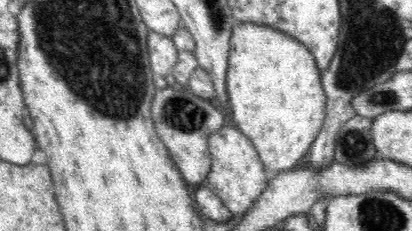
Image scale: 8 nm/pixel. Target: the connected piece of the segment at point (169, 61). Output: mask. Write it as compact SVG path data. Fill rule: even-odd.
M148 30L147 46L153 73L163 77L170 74L178 59L178 50L173 39Z

